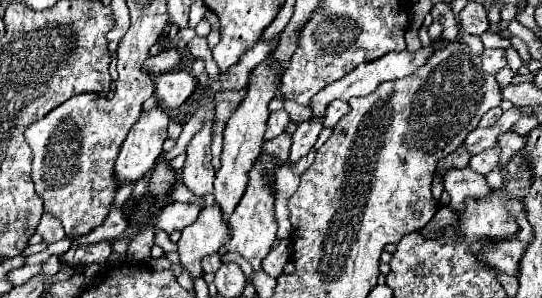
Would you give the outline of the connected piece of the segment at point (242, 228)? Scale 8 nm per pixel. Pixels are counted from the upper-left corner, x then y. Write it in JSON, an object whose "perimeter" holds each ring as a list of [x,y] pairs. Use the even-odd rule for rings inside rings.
{"perimeter":[[[267,154],[259,156],[257,164],[249,172],[247,190],[245,190],[241,202],[237,204],[237,210],[229,218],[229,240],[227,240],[225,248],[227,248],[227,252],[241,254],[247,262],[251,262],[253,270],[261,270],[263,258],[269,254],[273,242],[277,240],[275,238],[277,222],[275,222],[275,216],[273,216],[273,202],[275,202],[275,198],[269,192],[269,188],[265,186],[265,174],[267,172],[275,172],[275,168],[277,168],[277,164],[275,164],[275,160],[271,156],[267,156]]]}

